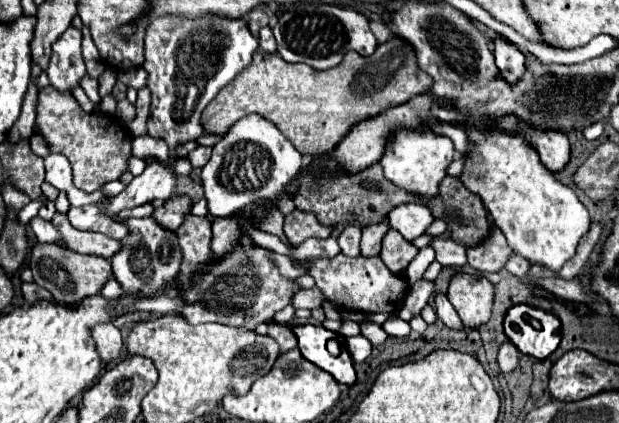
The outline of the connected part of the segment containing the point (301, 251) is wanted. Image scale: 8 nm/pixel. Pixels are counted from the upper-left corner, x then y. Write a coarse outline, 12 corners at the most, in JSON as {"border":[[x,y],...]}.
{"border":[[336,238],[284,246],[296,260],[332,258],[340,252]]}

